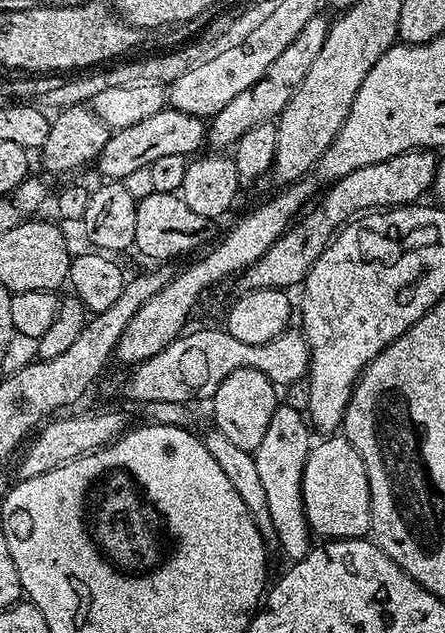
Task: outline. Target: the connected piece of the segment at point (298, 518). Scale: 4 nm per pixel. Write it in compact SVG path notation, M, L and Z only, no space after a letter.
M278 404L259 448L252 451L255 468L267 496L267 509L271 511L271 528L275 528L276 545L281 546L289 560L307 556L311 548L311 531L307 512L303 508L303 468L311 449L309 430L310 423L302 411L300 414L293 406Z

